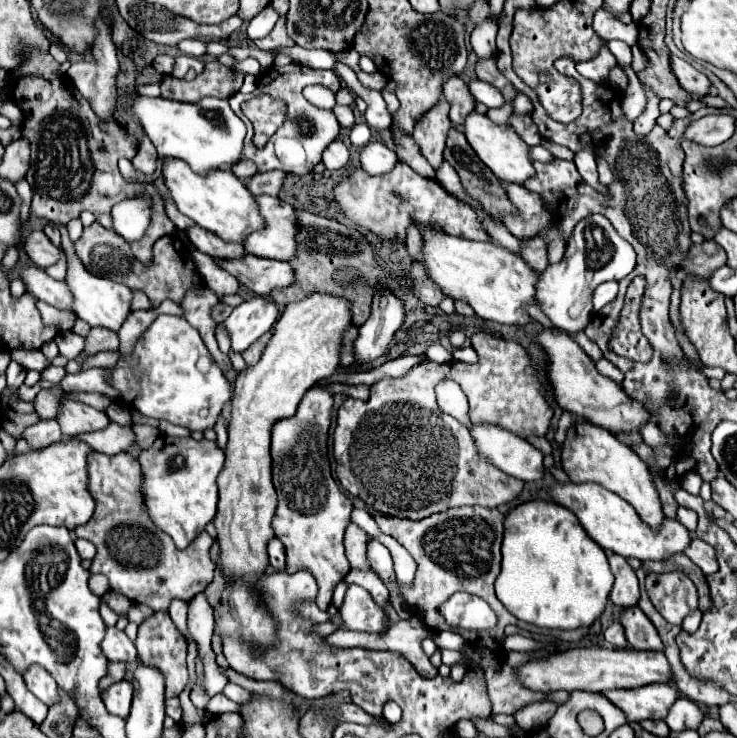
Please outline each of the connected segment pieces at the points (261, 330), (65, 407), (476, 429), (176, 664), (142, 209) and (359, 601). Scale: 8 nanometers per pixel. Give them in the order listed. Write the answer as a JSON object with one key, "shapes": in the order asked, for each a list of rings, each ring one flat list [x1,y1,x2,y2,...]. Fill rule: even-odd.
{"shapes":[[[254,296,250,300,244,300,222,322,230,332,232,350,234,352,248,350,262,334,266,334,274,326,278,316,280,316,278,304,270,298]],[[62,400,60,404,60,414,56,416,62,434,64,436,78,436,84,432,96,432,102,430,110,424,108,416,88,404,76,402,76,400]],[[472,426,476,446,494,466,508,476,524,482,540,480,544,476,544,454,524,438,506,432,498,426]],[[154,612,150,618,146,618,138,626,136,648,138,648,138,658,142,660,142,664,152,666,152,668,162,672,164,682,166,682,166,698,178,696,188,682,188,668,186,668,188,646,186,646,182,634,176,630,174,622,170,620,168,612]],[[138,194,134,198,124,198,114,204,112,212,112,230,128,242,136,242,144,236,150,226,152,200,148,194]],[[350,584,340,614,342,624,348,630,382,634,388,628,388,616,384,614,384,610,374,602,370,592,358,584]]]}

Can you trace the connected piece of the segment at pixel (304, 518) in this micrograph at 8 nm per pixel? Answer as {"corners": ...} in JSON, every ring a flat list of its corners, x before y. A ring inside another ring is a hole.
{"corners":[[328,384,312,386,300,400,294,416,274,422,270,442,272,482,278,494,272,526,276,538,280,538,286,548,286,572,308,570,316,578,316,606,320,610,328,610,336,584,350,572,344,554,344,532,354,510,352,502,342,494,330,472,326,442,332,406,334,396,328,390]]}

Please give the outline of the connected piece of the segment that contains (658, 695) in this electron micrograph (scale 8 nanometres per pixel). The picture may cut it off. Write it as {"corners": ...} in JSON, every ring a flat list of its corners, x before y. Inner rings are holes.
{"corners":[[648,684,634,690,610,690,602,694,626,712,628,722,664,720,672,704,680,698,680,692,668,684]]}

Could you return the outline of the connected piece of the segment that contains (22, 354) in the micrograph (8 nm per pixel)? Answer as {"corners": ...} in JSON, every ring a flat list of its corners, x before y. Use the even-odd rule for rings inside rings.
{"corners":[[14,350,14,352,10,352,10,356,14,362,24,366,26,370,42,372,46,368,46,358,40,350]]}

